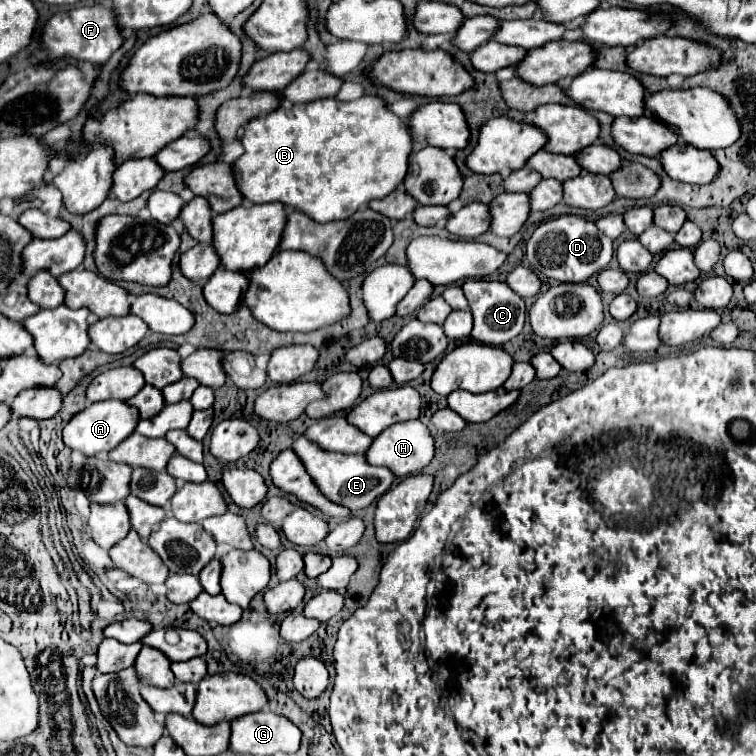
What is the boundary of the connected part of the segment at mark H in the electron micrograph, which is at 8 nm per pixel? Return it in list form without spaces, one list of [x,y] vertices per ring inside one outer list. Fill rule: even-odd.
[[[411,419],[385,429],[379,437],[375,437],[371,449],[365,455],[371,465],[383,465],[389,467],[397,477],[407,477],[419,473],[433,459],[433,439],[429,435],[429,429],[419,419]]]

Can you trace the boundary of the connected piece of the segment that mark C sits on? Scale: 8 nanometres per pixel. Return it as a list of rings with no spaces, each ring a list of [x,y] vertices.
[[[467,279],[463,283],[463,291],[469,299],[469,307],[475,319],[471,337],[479,343],[485,345],[495,345],[501,347],[503,343],[507,343],[509,339],[517,337],[523,331],[525,325],[525,299],[519,297],[517,293],[513,293],[511,287],[507,287],[507,283],[501,281],[487,281],[487,279]]]

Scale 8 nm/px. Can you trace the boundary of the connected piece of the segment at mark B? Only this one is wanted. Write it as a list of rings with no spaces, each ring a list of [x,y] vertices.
[[[363,95],[349,103],[339,99],[295,103],[289,113],[279,107],[245,125],[241,139],[245,153],[233,163],[239,191],[251,203],[279,201],[287,207],[301,209],[317,223],[347,219],[355,211],[365,209],[373,199],[387,197],[405,181],[413,153],[413,137],[407,127],[407,119],[395,115],[381,97],[373,95]]]

